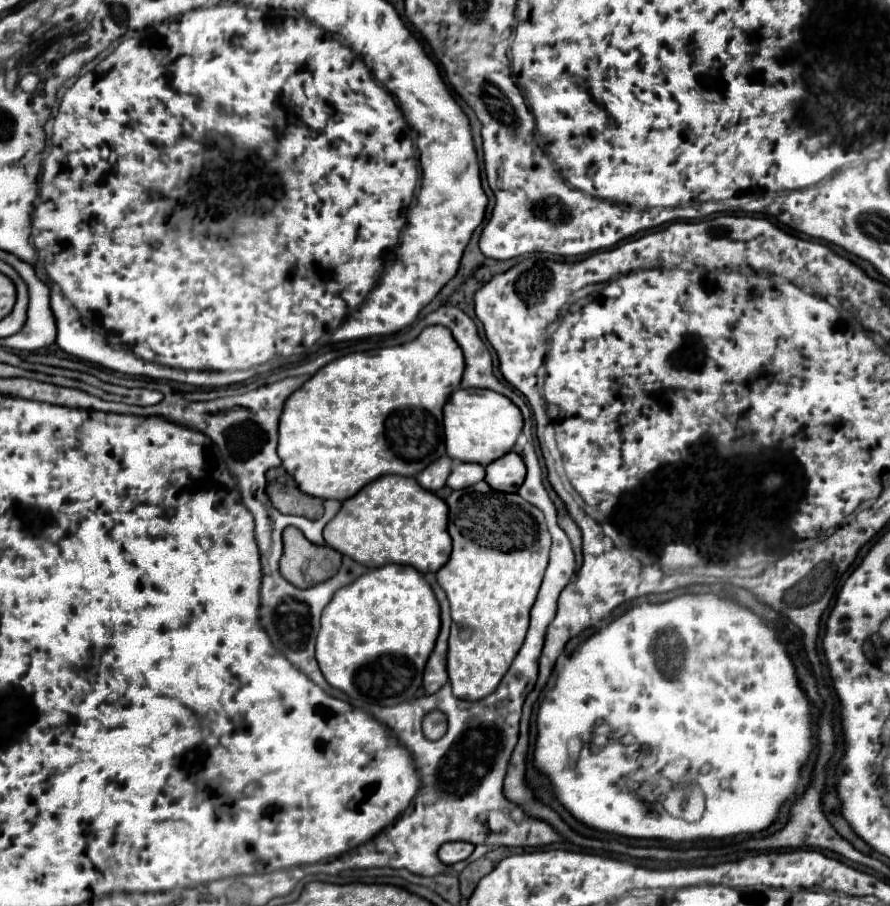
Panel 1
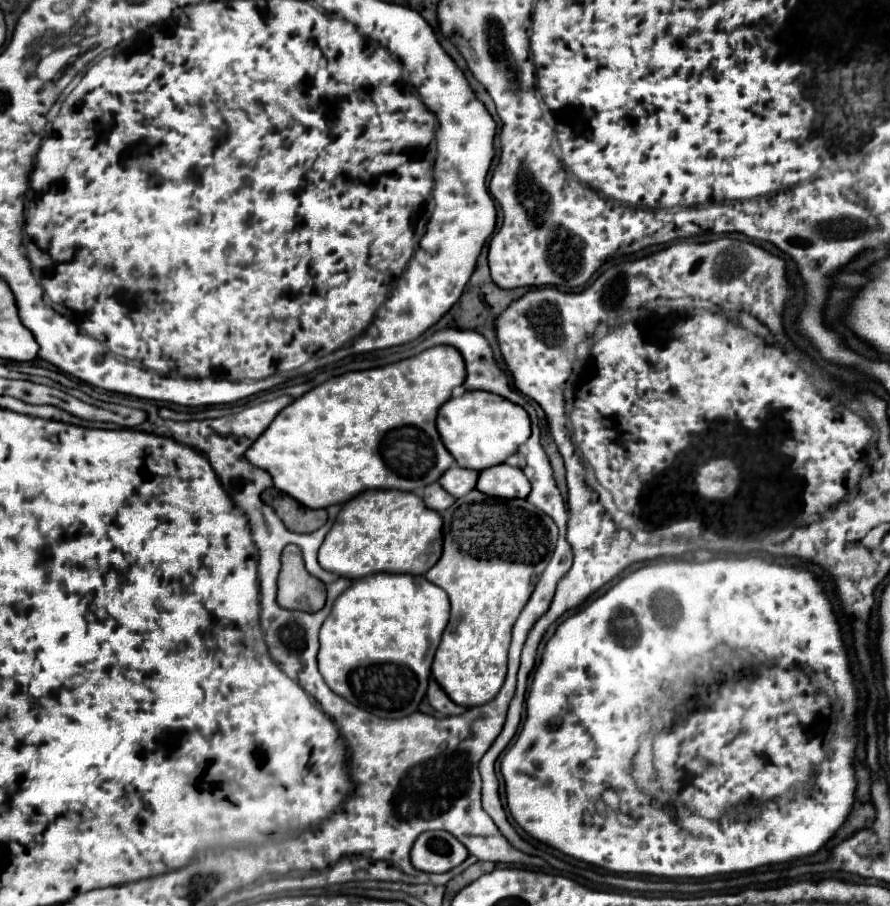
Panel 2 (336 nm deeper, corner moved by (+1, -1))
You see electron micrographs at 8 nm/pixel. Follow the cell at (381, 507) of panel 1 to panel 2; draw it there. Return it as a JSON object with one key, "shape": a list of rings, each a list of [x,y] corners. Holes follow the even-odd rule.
{"shape":[[[364,490],[340,510],[326,534],[318,562],[324,570],[362,578],[374,572],[424,574],[442,556],[442,516],[430,510],[414,492]]]}

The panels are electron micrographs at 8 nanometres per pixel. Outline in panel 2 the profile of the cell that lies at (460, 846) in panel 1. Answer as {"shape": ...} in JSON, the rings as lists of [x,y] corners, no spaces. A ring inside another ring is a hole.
{"shape":[[[422,832],[410,852],[412,864],[424,872],[448,872],[468,858],[468,850],[448,832]]]}

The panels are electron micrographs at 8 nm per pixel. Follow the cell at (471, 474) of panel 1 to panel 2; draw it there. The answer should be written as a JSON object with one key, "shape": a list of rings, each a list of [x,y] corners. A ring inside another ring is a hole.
{"shape":[[[452,466],[448,472],[444,472],[444,476],[440,478],[440,484],[454,498],[460,498],[460,496],[468,494],[476,486],[476,480],[478,480],[478,472],[476,470]]]}

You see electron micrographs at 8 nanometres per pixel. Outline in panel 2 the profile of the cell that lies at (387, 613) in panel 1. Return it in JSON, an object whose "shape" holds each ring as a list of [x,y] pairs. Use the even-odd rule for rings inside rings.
{"shape":[[[370,574],[358,578],[336,600],[332,612],[320,628],[320,652],[318,668],[332,692],[344,700],[372,712],[380,718],[402,718],[418,710],[422,702],[434,652],[440,644],[442,632],[450,618],[450,602],[442,588],[430,584],[424,576],[412,574]]]}

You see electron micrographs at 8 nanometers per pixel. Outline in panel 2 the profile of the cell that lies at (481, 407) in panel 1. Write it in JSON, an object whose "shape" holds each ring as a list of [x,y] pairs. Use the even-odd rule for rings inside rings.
{"shape":[[[464,392],[458,398],[450,398],[440,406],[436,424],[444,446],[454,456],[458,466],[478,472],[502,464],[530,436],[528,412],[492,392]]]}

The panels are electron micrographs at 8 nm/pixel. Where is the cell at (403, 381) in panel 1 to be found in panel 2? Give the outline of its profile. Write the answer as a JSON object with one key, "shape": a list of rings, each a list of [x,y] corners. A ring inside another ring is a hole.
{"shape":[[[434,346],[400,364],[334,376],[286,406],[244,456],[254,466],[266,470],[278,490],[308,508],[342,504],[354,494],[372,488],[420,492],[418,488],[436,482],[454,464],[452,454],[444,448],[436,430],[436,412],[464,380],[464,358],[454,346]]]}

